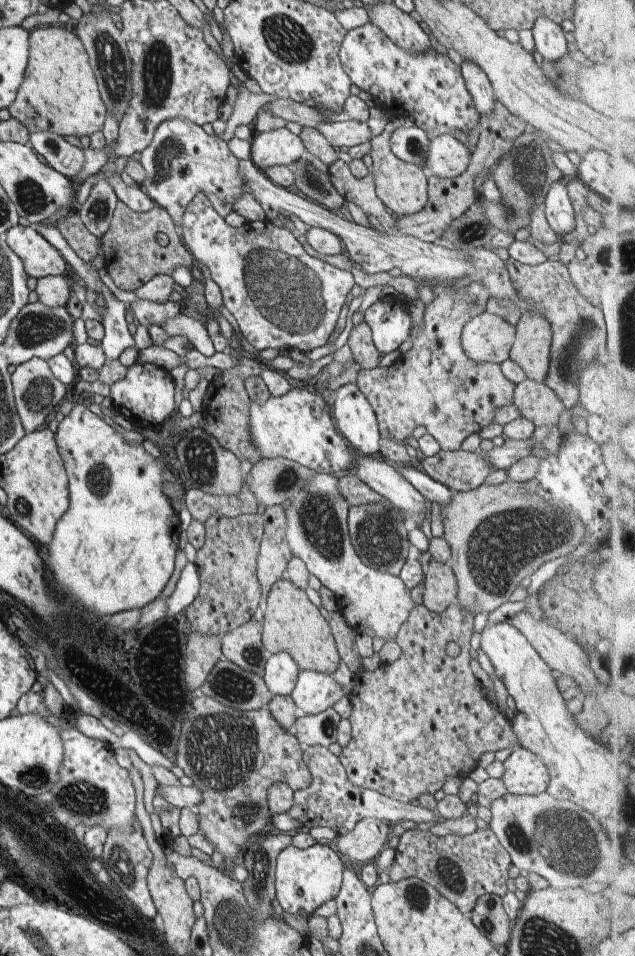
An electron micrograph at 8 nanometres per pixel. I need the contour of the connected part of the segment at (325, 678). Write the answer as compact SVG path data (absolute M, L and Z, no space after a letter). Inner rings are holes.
M300 671L296 678L292 701L299 715L316 715L330 709L345 694L330 675Z

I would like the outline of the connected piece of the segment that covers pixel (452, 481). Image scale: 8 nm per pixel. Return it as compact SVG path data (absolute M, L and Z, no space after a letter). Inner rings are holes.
M462 448L456 451L440 450L437 454L432 457L426 457L425 460L416 465L429 478L445 485L453 492L470 491L479 488L484 484L485 478L496 470L489 462L486 454L480 449L473 452L464 451Z

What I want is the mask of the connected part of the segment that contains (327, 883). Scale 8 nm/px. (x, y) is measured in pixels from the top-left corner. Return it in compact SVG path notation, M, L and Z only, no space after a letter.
M317 843L307 850L288 846L277 857L275 869L275 898L284 913L310 918L323 903L335 900L343 882L343 862L333 845Z

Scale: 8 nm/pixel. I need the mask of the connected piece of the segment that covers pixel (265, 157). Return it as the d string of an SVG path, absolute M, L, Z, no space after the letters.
M288 128L256 133L252 142L251 161L264 172L276 165L289 165L305 156L302 139Z

